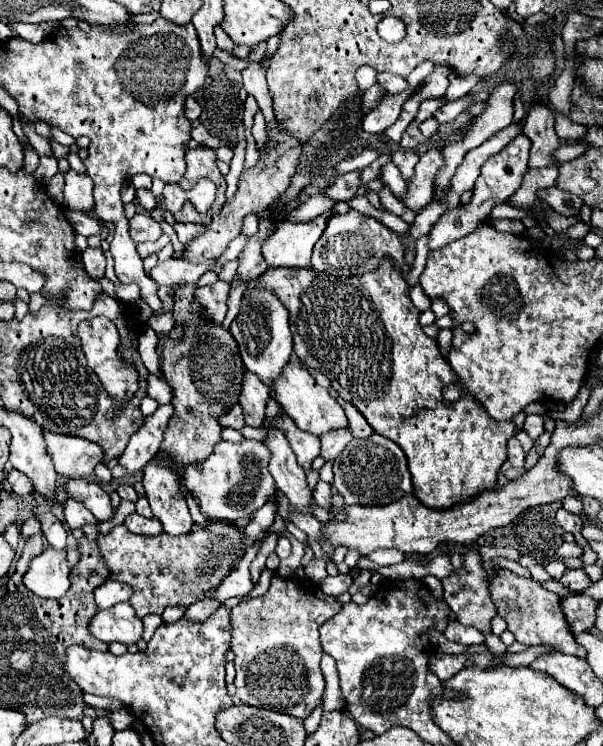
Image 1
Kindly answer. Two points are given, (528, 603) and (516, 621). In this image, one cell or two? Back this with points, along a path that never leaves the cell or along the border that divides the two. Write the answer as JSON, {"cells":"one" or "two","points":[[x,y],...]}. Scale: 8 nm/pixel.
{"cells":"one","points":[[523,612]]}

